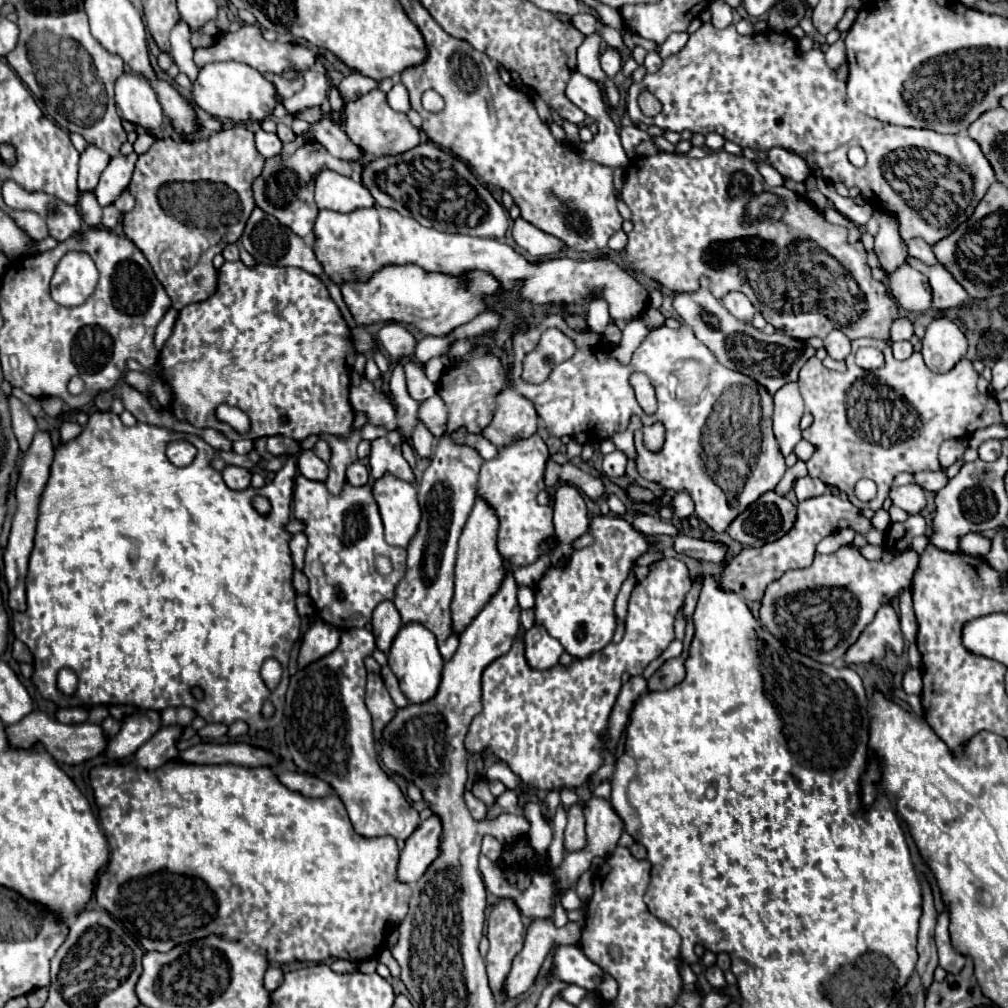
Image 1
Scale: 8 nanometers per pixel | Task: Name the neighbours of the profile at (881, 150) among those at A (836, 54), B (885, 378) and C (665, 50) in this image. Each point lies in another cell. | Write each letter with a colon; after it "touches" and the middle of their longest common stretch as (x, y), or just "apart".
A: touches (825, 62)
B: apart
C: touches (678, 51)

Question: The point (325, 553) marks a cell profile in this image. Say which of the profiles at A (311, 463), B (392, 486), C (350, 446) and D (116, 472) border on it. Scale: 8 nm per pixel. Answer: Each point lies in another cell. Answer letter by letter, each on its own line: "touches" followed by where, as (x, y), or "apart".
A: touches (309, 478)
B: touches (382, 520)
C: touches (330, 489)
D: touches (292, 493)

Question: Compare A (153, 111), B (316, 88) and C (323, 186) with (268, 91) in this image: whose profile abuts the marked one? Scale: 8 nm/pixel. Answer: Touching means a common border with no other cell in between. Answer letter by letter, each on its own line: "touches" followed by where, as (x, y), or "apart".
A: apart
B: touches (275, 98)
C: apart

